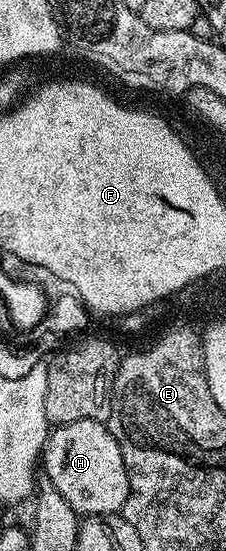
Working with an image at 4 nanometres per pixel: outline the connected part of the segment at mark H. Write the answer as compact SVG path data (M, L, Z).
M81 419L77 423L56 425L47 434L47 444L43 446L41 469L51 480L53 487L73 507L76 514L83 517L119 513L123 504L129 499L129 475L125 471L125 459L117 439L113 439L110 428L102 421Z

